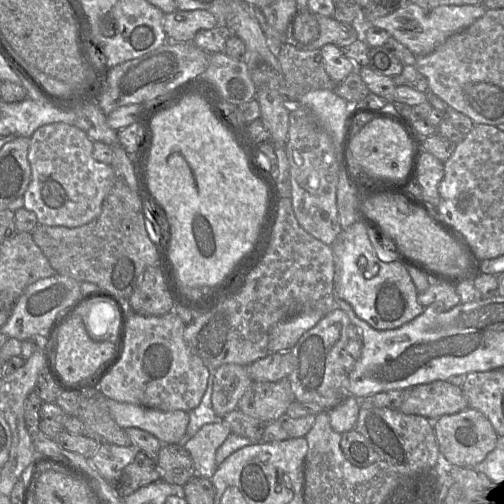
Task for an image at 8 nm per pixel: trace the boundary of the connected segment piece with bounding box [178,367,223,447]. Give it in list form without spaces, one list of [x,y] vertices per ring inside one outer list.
[[[208,367],[209,378],[207,389],[202,397],[201,403],[195,409],[188,412],[189,414],[189,424],[186,429],[186,433],[178,444],[184,447],[185,443],[189,441],[202,426],[212,423],[222,423],[223,418],[216,415],[212,408],[212,392],[213,392],[213,382],[215,375],[215,368]]]

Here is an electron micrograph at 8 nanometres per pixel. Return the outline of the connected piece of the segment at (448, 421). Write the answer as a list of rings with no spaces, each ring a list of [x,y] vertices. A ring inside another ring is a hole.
[[[474,408],[451,415],[443,415],[433,421],[440,452],[454,466],[474,468],[496,447],[498,435],[488,418]]]

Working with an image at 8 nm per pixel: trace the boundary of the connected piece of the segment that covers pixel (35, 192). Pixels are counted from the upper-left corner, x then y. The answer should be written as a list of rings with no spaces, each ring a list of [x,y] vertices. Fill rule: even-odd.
[[[63,122],[44,125],[32,134],[28,152],[31,180],[22,198],[23,207],[35,213],[39,224],[75,228],[100,215],[116,175],[111,164],[94,159],[93,145],[83,130]]]

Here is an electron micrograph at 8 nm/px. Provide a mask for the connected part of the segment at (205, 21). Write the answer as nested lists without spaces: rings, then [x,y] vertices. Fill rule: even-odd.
[[[179,9],[163,16],[163,29],[169,41],[192,42],[199,30],[208,30],[217,26],[217,20],[206,10]]]

